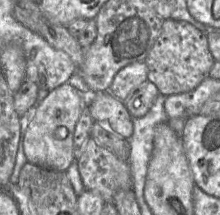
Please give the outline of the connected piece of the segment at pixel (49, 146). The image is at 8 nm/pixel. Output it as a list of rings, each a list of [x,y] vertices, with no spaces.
[[[69,83],[50,91],[37,107],[35,117],[28,125],[24,136],[24,153],[27,161],[43,168],[67,171],[74,161],[74,130],[84,108],[79,90]]]

